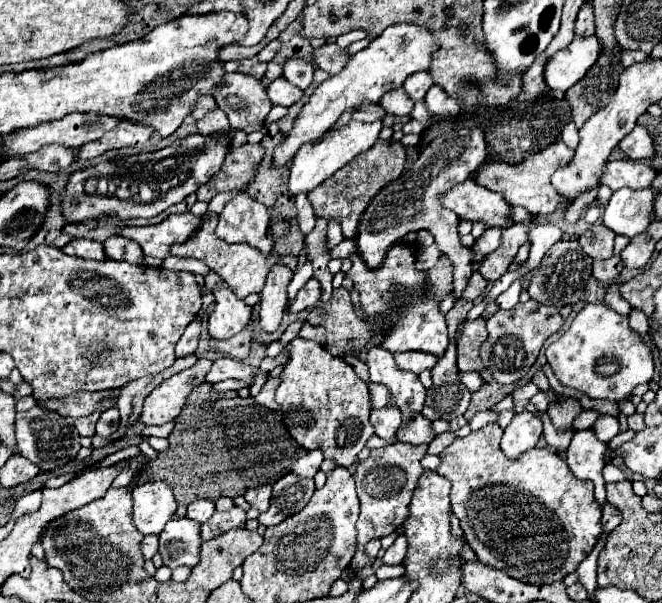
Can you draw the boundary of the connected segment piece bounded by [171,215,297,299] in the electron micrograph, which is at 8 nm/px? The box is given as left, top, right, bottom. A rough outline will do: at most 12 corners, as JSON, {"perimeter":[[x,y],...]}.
{"perimeter":[[217,215],[173,245],[201,259],[239,299],[263,289],[271,265],[297,267],[295,255],[261,255],[217,239]]}

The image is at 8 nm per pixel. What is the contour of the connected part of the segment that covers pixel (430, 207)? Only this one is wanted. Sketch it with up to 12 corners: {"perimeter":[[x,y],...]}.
{"perimeter":[[483,123],[435,137],[381,189],[357,229],[365,265],[429,229],[451,259],[455,299],[473,249],[439,195],[487,157]]}

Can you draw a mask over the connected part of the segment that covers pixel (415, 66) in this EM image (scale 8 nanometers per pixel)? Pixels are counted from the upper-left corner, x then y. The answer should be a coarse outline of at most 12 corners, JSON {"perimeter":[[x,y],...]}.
{"perimeter":[[387,27],[315,87],[275,147],[285,167],[347,109],[379,103],[437,49],[425,27]]}

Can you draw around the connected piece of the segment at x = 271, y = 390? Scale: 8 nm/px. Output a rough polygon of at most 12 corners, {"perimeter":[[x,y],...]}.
{"perimeter":[[269,377],[259,395],[257,403],[269,409],[279,409],[275,401],[277,377]]}

